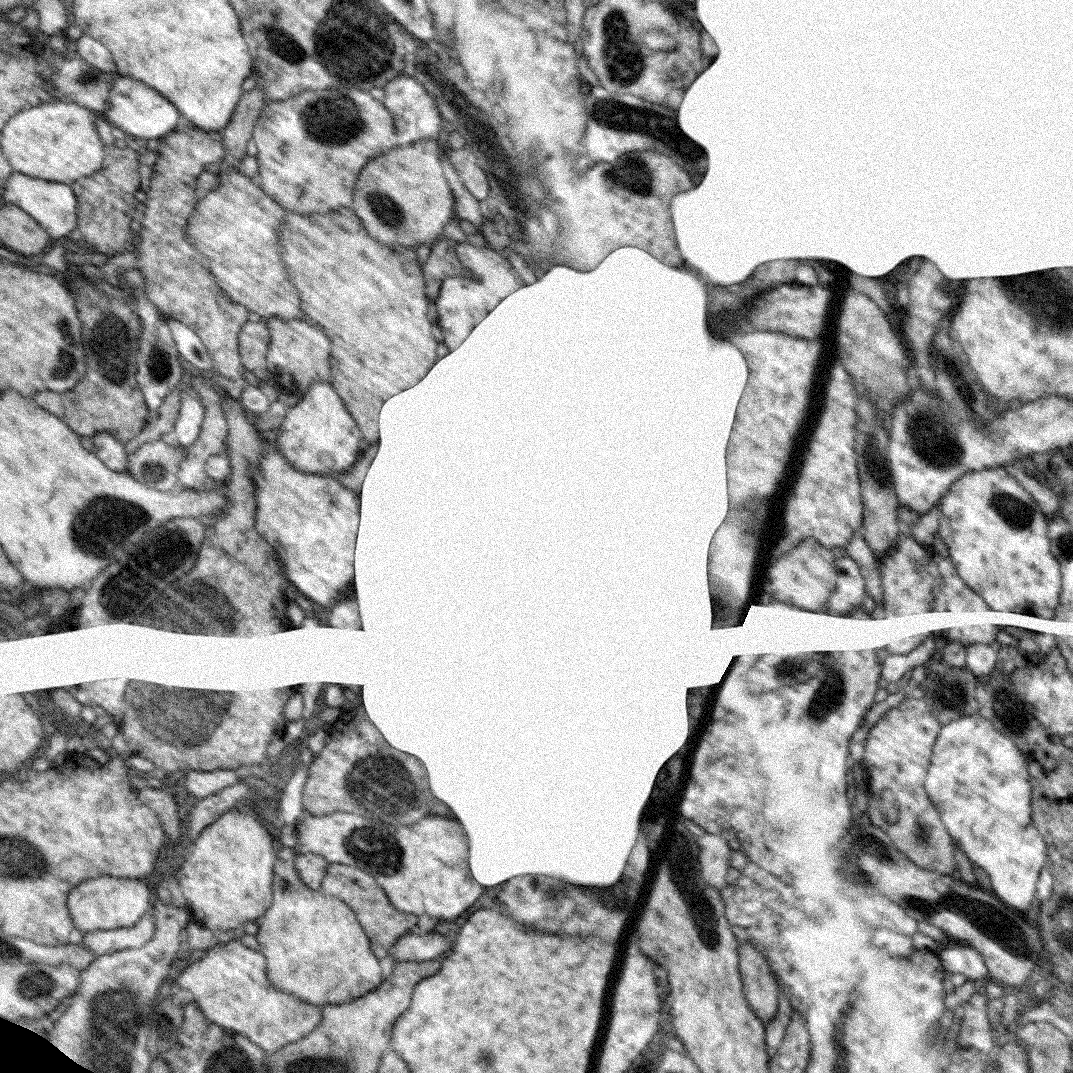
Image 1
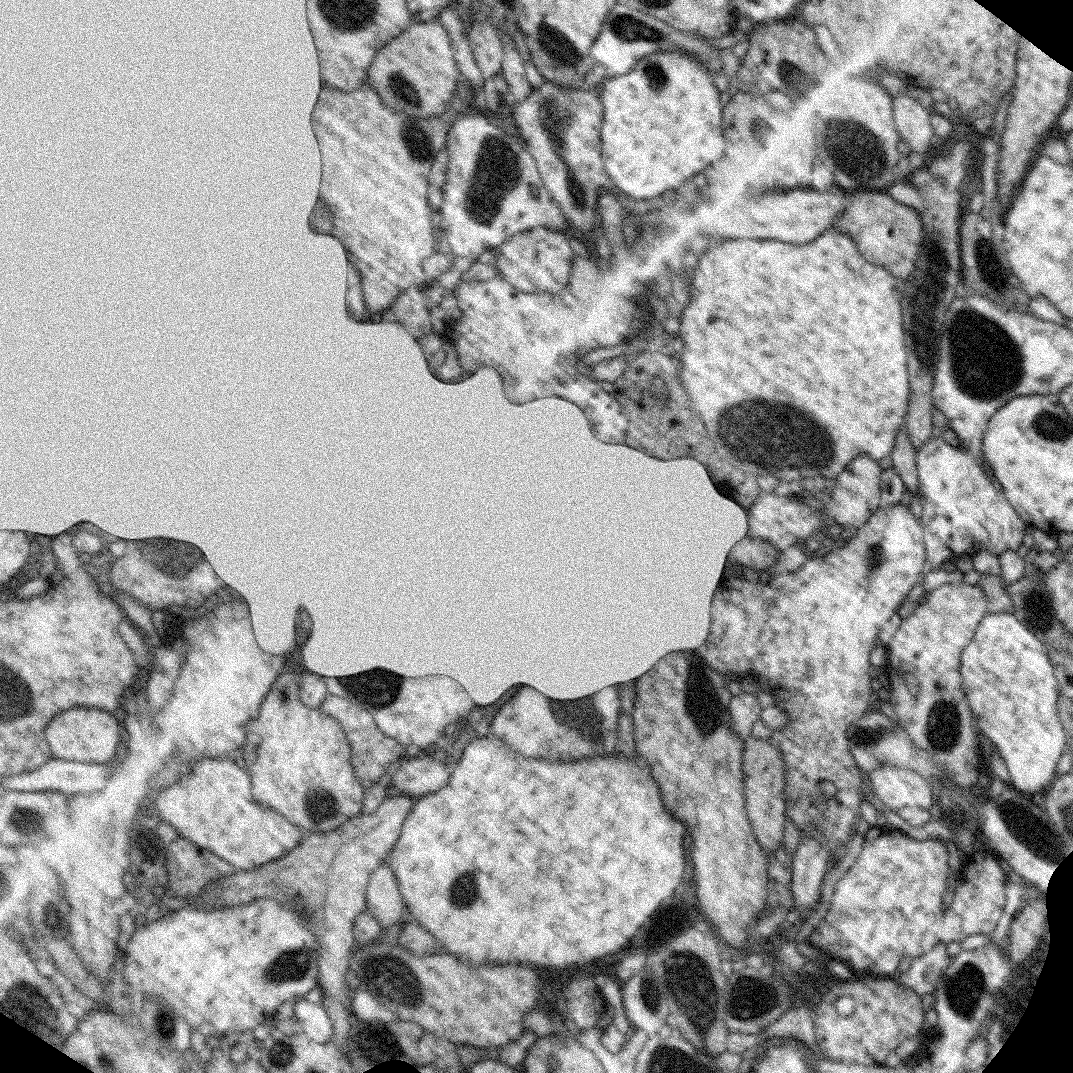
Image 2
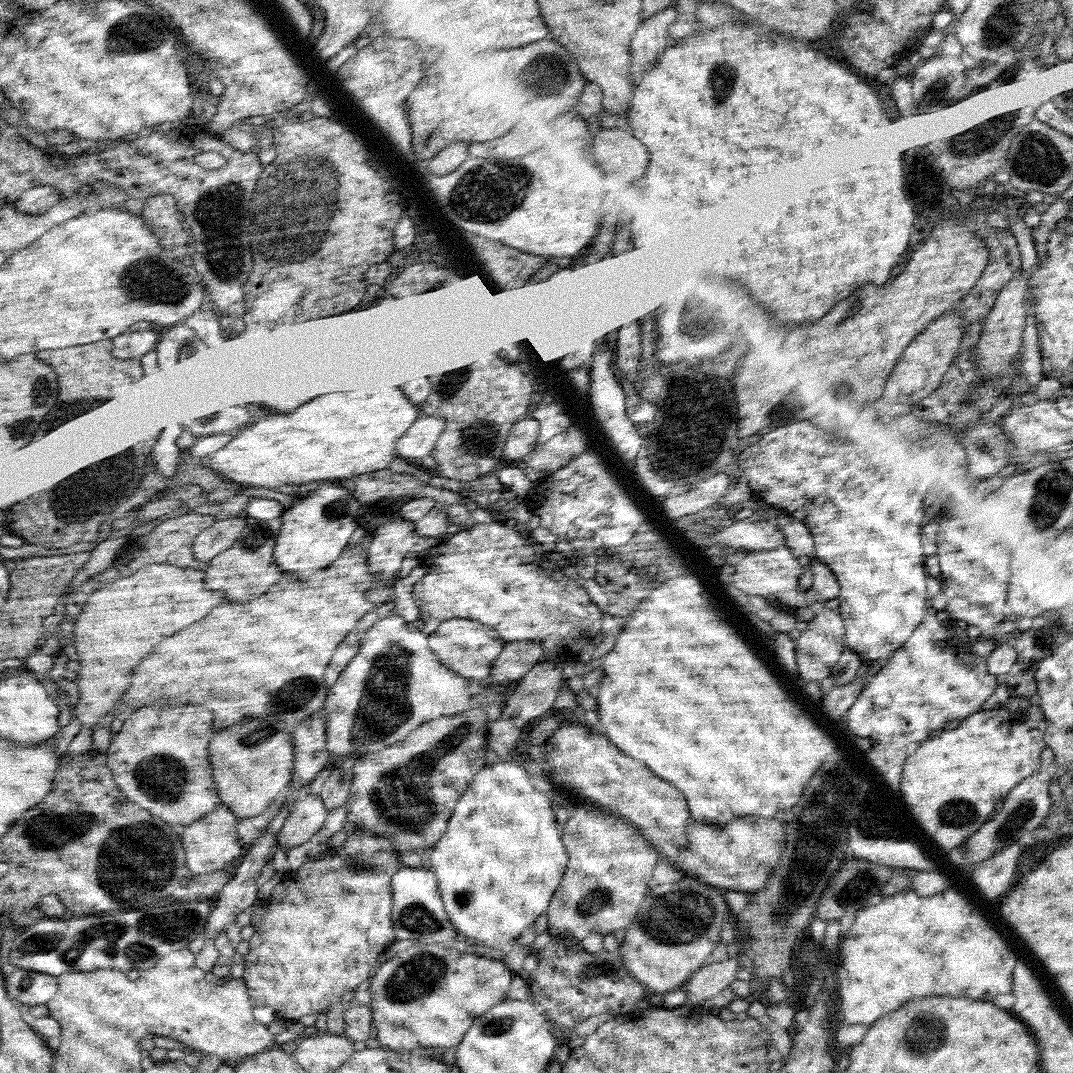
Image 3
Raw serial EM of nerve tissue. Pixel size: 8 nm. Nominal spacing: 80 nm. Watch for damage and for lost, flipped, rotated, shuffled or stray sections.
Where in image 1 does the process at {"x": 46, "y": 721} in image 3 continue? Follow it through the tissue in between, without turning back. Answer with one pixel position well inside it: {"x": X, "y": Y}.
{"x": 139, "y": 110}

